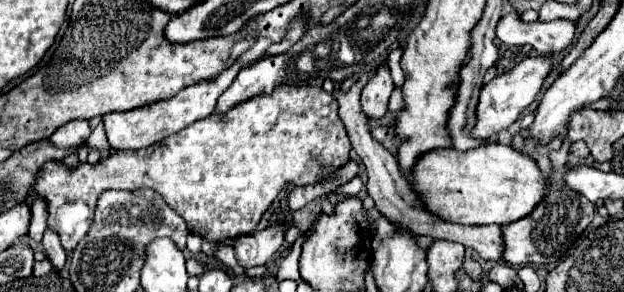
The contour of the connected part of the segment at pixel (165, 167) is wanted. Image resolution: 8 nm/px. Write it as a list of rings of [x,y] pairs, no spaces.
[[[280,84],[272,94],[258,94],[242,104],[230,108],[224,114],[212,114],[188,126],[182,132],[138,152],[110,152],[96,164],[78,162],[78,166],[66,166],[62,162],[46,162],[38,172],[36,184],[30,188],[28,198],[46,200],[48,206],[48,228],[52,228],[64,246],[74,250],[78,242],[90,230],[94,220],[94,208],[98,196],[106,190],[156,190],[170,208],[174,208],[188,224],[192,234],[198,234],[210,242],[224,242],[240,234],[254,232],[262,214],[274,202],[286,182],[296,186],[316,184],[322,176],[330,174],[338,166],[344,166],[350,158],[350,138],[338,116],[336,100],[322,88],[312,86],[286,86]]]

